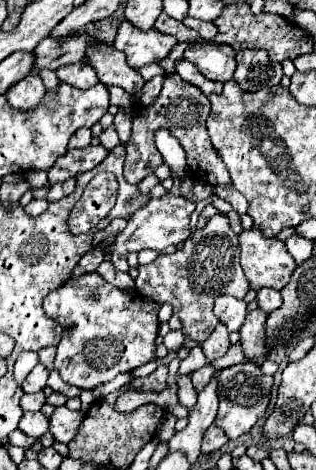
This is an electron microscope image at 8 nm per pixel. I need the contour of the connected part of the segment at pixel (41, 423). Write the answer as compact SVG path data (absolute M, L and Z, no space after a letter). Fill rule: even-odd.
M24 412L24 416L20 418L18 428L22 432L26 432L28 436L40 438L40 436L44 436L48 432L50 424L48 424L48 418L42 412Z

